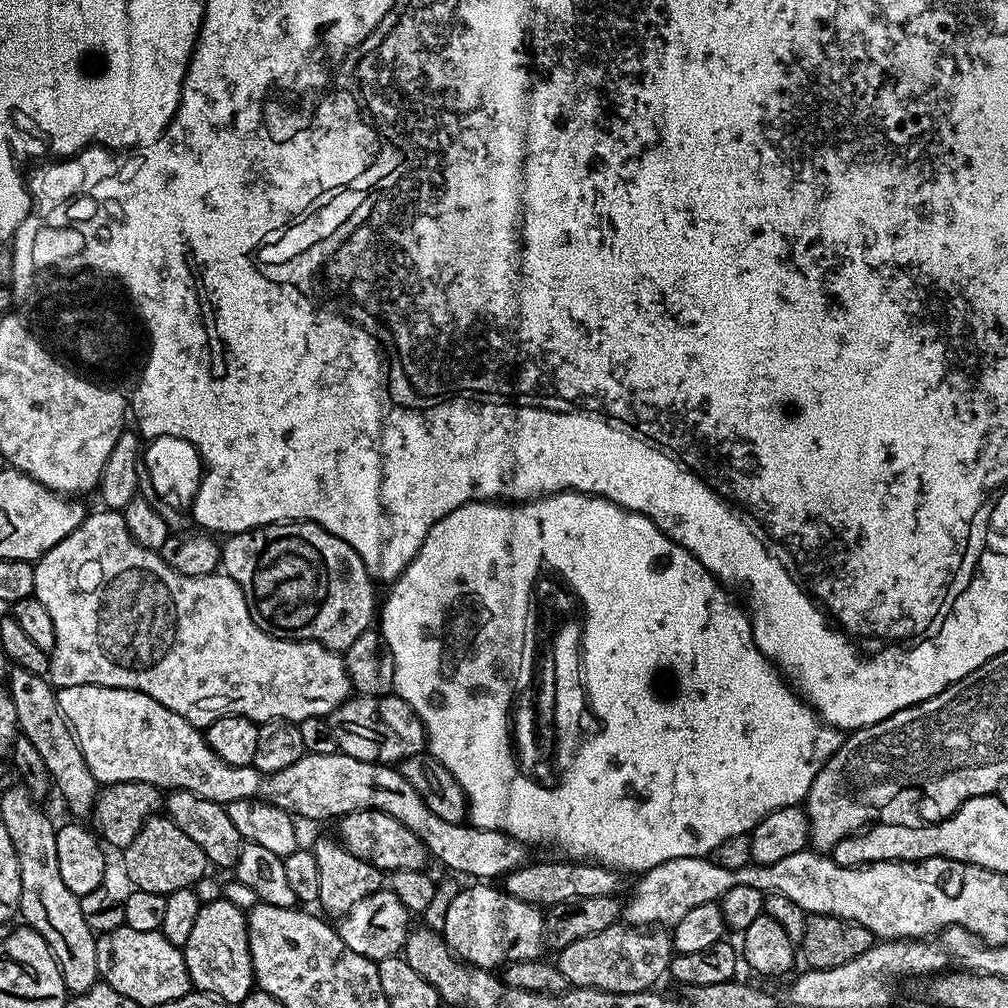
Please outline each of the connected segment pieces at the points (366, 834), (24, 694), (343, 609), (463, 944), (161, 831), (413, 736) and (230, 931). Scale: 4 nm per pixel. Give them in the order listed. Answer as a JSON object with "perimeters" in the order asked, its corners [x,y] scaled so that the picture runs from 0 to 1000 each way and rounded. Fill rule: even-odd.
{"perimeters":[[[[355,804],[336,811],[337,826],[335,832],[347,847],[359,851],[359,855],[367,855],[367,859],[376,861],[378,866],[388,867],[395,863],[422,864],[421,856],[427,853],[425,840],[395,812],[387,812],[387,808],[375,804]]],[[[13,660],[6,672],[6,683],[14,696],[15,712],[19,727],[37,741],[38,748],[45,757],[48,771],[53,781],[62,788],[62,792],[68,804],[75,812],[83,812],[94,803],[97,789],[97,779],[88,761],[85,760],[80,742],[76,738],[75,730],[64,716],[63,709],[57,700],[57,692],[54,682],[44,672],[34,669],[32,666],[22,665]]],[[[295,516],[265,520],[251,524],[249,528],[231,528],[221,537],[218,559],[221,570],[236,577],[242,586],[248,613],[252,613],[254,620],[264,629],[285,635],[311,635],[339,649],[355,629],[370,622],[375,607],[374,580],[353,547],[319,522]]],[[[484,875],[469,876],[469,881],[460,881],[444,897],[440,905],[440,921],[438,928],[444,940],[451,948],[475,960],[485,962],[495,961],[510,952],[534,952],[542,940],[542,926],[540,924],[541,906],[527,893],[510,891],[499,880],[489,879]]],[[[163,808],[153,809],[143,814],[137,827],[133,827],[129,839],[121,842],[121,849],[123,865],[132,882],[140,881],[162,889],[173,883],[190,881],[208,861],[204,847],[200,847],[200,839],[181,827],[181,823],[177,823],[177,819]]],[[[392,688],[383,690],[350,689],[323,711],[331,724],[334,743],[359,756],[392,759],[408,750],[418,749],[423,742],[421,717],[405,697]]],[[[219,891],[216,895],[199,897],[181,943],[193,983],[223,992],[227,998],[237,998],[252,983],[254,967],[246,938],[246,910],[243,902],[232,899],[232,895]]]]}

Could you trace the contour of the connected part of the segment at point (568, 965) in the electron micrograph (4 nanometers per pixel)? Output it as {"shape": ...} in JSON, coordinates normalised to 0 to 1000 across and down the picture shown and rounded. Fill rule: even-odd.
{"shape":[[[612,915],[606,921],[585,931],[573,931],[565,938],[555,941],[550,955],[558,966],[562,966],[568,980],[592,980],[609,986],[629,986],[642,984],[652,979],[655,971],[663,968],[669,941],[667,931],[659,923],[636,923],[619,915]],[[651,925],[651,926],[647,926]]]}

